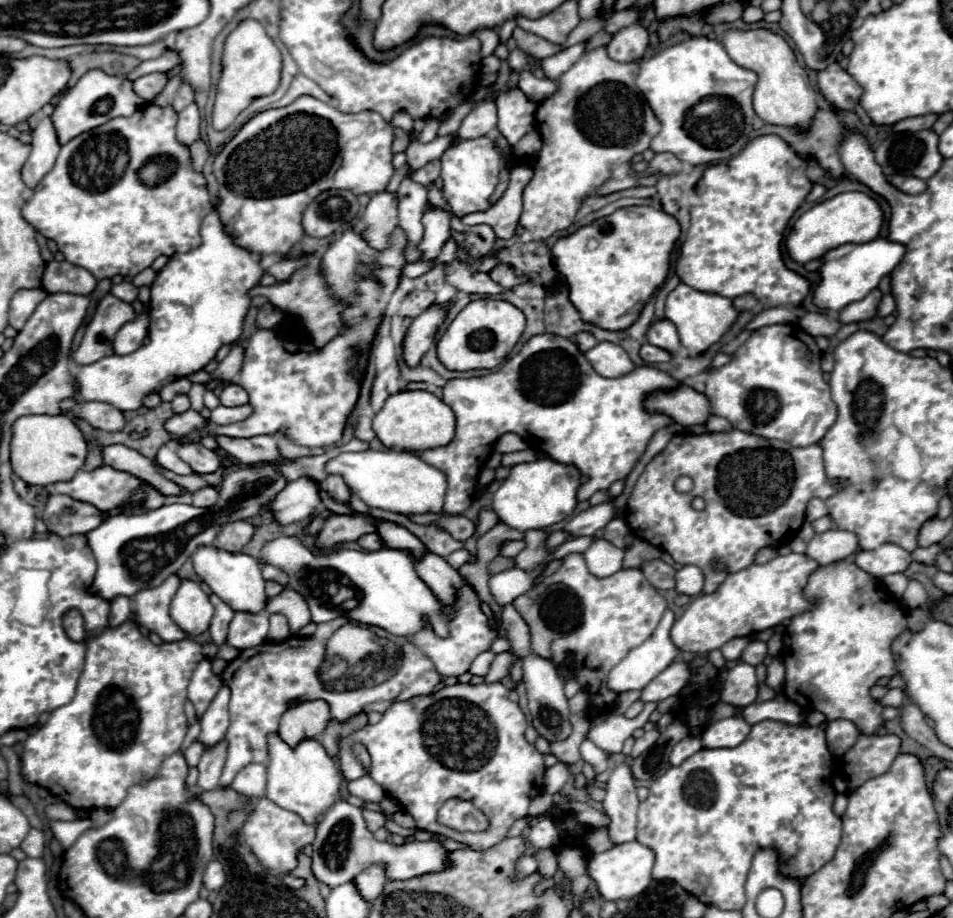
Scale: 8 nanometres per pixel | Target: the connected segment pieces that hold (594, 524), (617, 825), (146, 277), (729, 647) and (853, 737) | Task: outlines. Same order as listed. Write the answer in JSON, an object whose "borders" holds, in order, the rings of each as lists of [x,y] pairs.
{"borders":[[[[612,500],[602,502],[598,506],[590,506],[586,512],[580,512],[574,516],[564,530],[568,530],[574,536],[592,536],[598,530],[602,530],[614,516],[614,504]]],[[[628,764],[612,770],[606,784],[606,798],[602,802],[604,814],[610,818],[608,836],[612,844],[632,842],[636,838],[636,814],[638,814],[636,786]]],[[[146,268],[144,272],[140,272],[132,278],[132,284],[136,284],[140,288],[140,286],[150,286],[154,280],[156,280],[156,272],[152,268]]],[[[732,638],[728,644],[724,644],[724,648],[720,648],[722,650],[722,654],[724,654],[724,658],[726,660],[738,660],[740,656],[742,656],[742,652],[744,652],[744,648],[750,644],[750,638]]],[[[834,720],[828,722],[826,726],[826,742],[830,746],[830,752],[836,758],[842,758],[846,754],[848,748],[852,748],[852,744],[858,740],[858,730],[852,722],[848,720]]]]}

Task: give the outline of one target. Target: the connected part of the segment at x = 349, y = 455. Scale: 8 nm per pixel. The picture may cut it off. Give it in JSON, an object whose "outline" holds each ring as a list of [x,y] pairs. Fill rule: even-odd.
{"outline":[[[364,450],[346,452],[326,464],[326,474],[340,474],[350,490],[354,490],[370,508],[392,510],[400,514],[412,512],[442,512],[446,476],[438,468],[432,468],[416,454],[396,450]]]}

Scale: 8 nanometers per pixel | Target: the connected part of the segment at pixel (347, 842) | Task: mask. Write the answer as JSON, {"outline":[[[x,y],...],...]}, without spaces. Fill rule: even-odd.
{"outline":[[[346,800],[336,802],[316,826],[316,840],[312,842],[312,874],[320,884],[336,888],[350,882],[364,868],[382,864],[390,880],[408,880],[426,872],[438,872],[446,866],[448,850],[438,842],[406,842],[402,846],[390,842],[378,842],[366,828],[362,810],[348,804]]]}

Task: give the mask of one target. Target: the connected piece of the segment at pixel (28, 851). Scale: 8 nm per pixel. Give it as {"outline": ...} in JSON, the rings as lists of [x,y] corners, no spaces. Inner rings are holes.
{"outline":[[[32,828],[32,830],[28,832],[28,836],[22,840],[20,848],[22,848],[22,850],[24,850],[24,854],[26,854],[26,856],[30,856],[30,858],[42,858],[44,844],[46,844],[44,832],[42,832],[42,830]]]}

